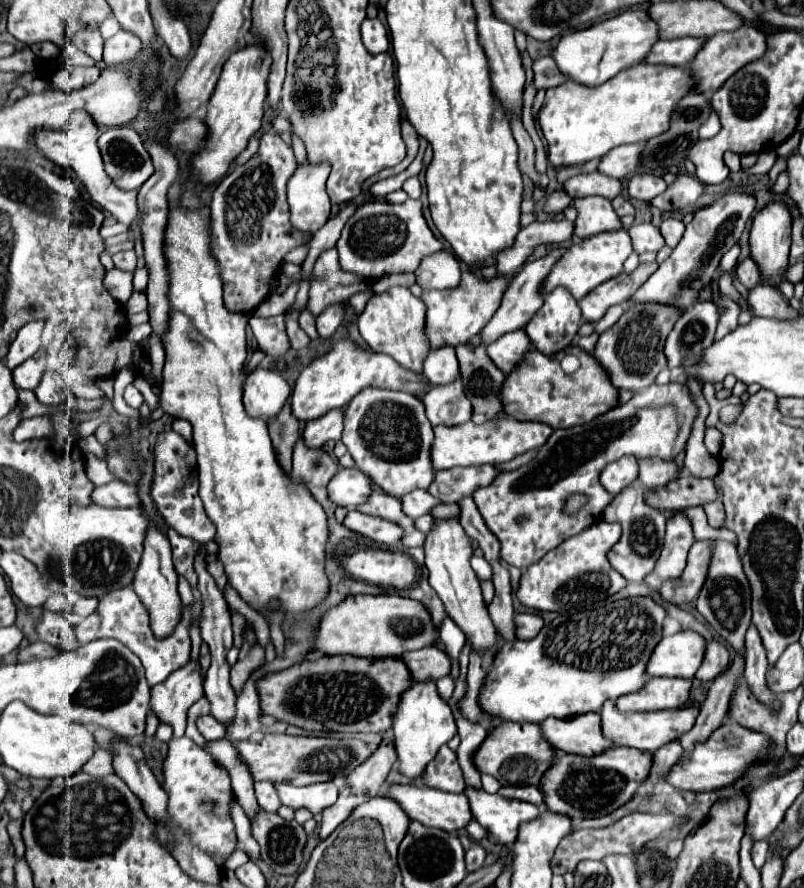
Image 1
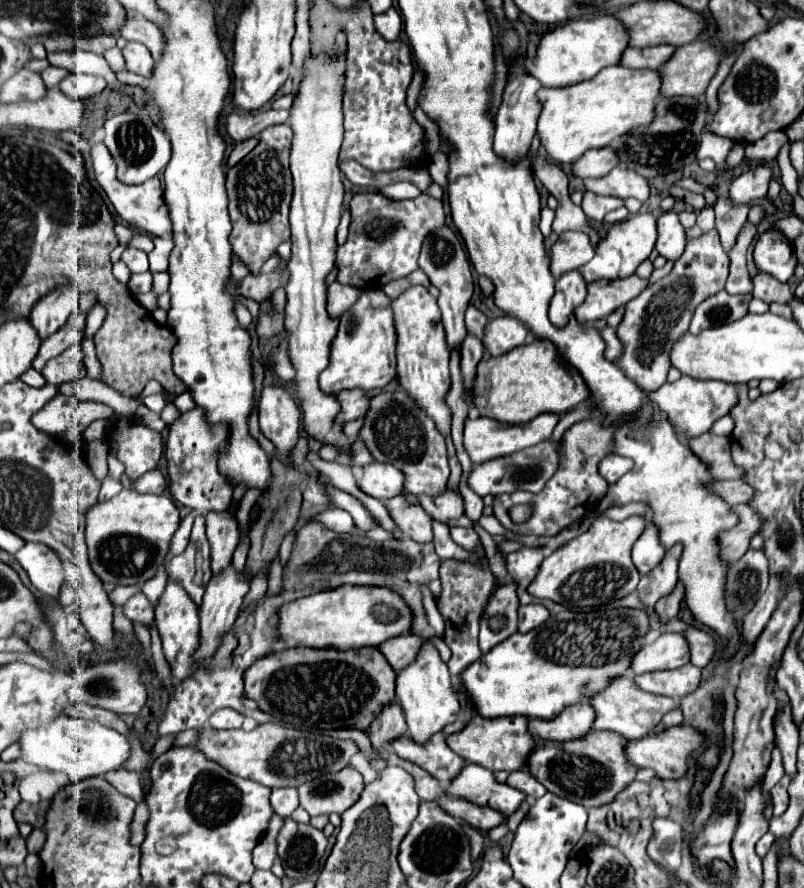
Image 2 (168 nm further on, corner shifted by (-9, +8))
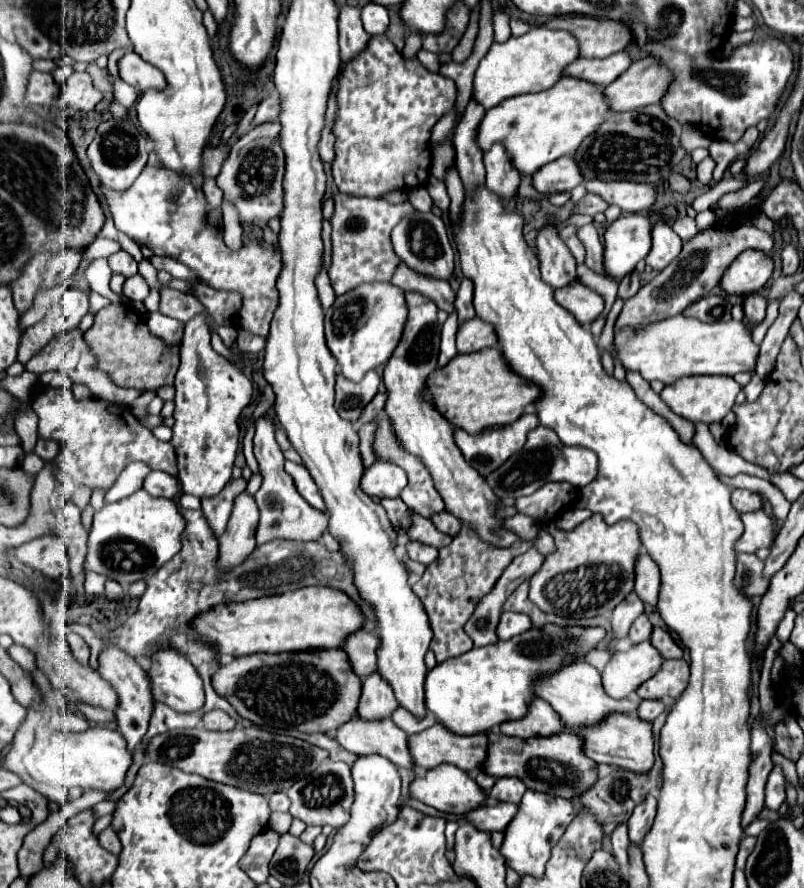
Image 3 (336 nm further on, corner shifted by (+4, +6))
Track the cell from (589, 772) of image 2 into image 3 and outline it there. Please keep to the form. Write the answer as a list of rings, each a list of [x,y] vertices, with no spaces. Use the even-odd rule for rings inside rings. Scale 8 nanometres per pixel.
[[[492,730],[488,734],[492,734],[492,746],[488,748],[488,766],[484,766],[484,772],[494,778],[514,776],[514,778],[520,778],[528,790],[560,796],[566,800],[570,800],[570,790],[572,790],[572,796],[582,796],[598,782],[598,764],[586,756],[584,738],[580,738],[580,734],[562,732],[562,734],[548,736],[548,738],[526,738],[526,740],[524,738],[508,738],[508,736],[492,732]]]

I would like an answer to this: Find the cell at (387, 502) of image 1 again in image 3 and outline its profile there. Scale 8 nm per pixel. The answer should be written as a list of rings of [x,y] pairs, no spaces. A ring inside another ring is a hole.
[[[408,540],[406,550],[408,550],[408,556],[412,560],[422,562],[422,564],[430,564],[436,558],[436,554],[438,554],[436,548],[432,548],[428,544],[422,544],[422,542],[416,542],[416,540]]]

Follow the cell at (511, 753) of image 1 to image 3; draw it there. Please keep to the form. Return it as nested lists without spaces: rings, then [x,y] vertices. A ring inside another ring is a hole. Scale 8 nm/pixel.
[[[436,722],[432,728],[410,736],[412,742],[412,758],[416,758],[416,766],[422,768],[434,768],[438,764],[454,764],[464,772],[474,772],[474,770],[482,770],[486,758],[488,758],[488,736],[486,734],[472,734],[472,736],[458,736],[452,730],[448,730],[444,724]]]

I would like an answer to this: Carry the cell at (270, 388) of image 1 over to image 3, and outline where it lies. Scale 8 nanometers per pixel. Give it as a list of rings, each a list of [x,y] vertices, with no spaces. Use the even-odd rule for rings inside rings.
[[[260,416],[256,420],[256,434],[254,434],[254,454],[260,464],[262,486],[256,492],[256,504],[260,508],[260,524],[256,532],[256,542],[266,544],[274,538],[292,538],[292,540],[320,540],[322,532],[328,528],[328,516],[312,506],[296,492],[296,486],[290,474],[284,472],[284,454],[276,442],[276,424]]]

